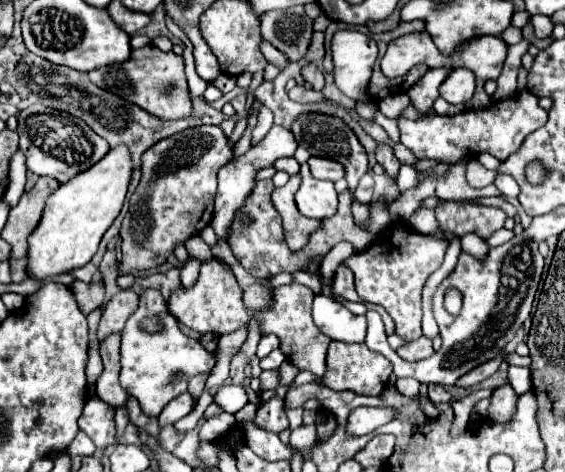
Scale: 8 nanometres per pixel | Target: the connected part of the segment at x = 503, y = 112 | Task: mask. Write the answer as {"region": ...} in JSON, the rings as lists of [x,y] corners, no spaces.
{"region":[[[524,90],[508,100],[500,100],[488,106],[486,110],[464,110],[456,116],[440,116],[436,112],[430,112],[420,120],[400,118],[398,128],[402,144],[412,150],[416,158],[434,158],[450,164],[464,156],[474,156],[480,152],[488,152],[498,160],[506,160],[524,142],[524,138],[536,128],[544,126],[546,120],[548,112],[540,108],[538,98]]]}

